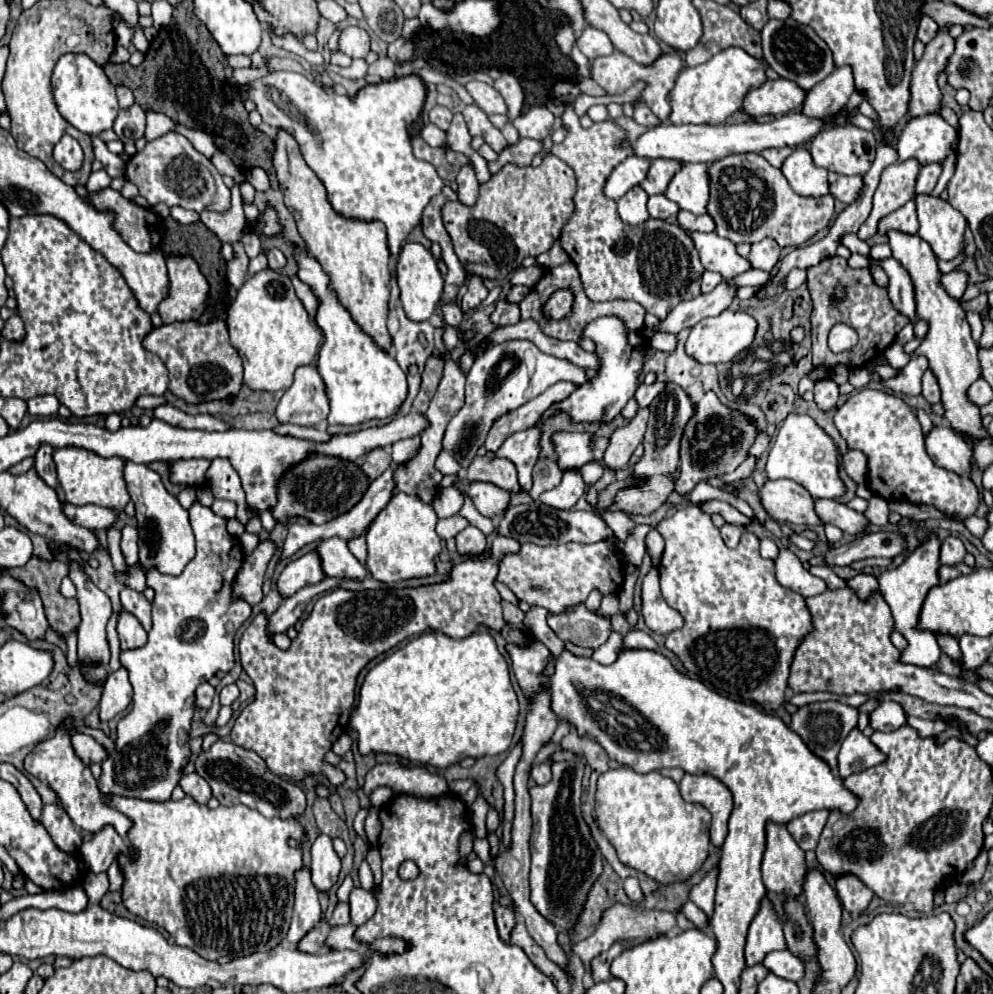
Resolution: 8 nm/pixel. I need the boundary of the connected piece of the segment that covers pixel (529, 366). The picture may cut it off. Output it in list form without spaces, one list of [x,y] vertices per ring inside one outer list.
[[[504,341],[484,351],[476,357],[472,369],[466,375],[466,403],[446,429],[444,451],[448,451],[464,469],[470,467],[472,459],[478,453],[478,447],[484,445],[488,431],[500,417],[522,407],[558,381],[584,385],[588,379],[584,375],[584,369],[572,365],[570,361],[542,353],[532,341]]]

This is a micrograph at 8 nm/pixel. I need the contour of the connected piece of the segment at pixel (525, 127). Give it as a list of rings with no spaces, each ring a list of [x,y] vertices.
[[[536,105],[536,107],[530,107],[526,113],[522,113],[520,117],[516,117],[512,121],[512,125],[520,133],[520,137],[530,137],[530,139],[542,141],[552,133],[554,115],[544,105]]]

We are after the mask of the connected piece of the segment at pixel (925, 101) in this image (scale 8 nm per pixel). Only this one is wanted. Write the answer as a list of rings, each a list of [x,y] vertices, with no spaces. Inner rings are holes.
[[[942,27],[940,33],[926,45],[924,57],[916,63],[910,81],[908,117],[922,117],[940,111],[942,91],[936,85],[936,77],[946,69],[954,53],[954,39]]]

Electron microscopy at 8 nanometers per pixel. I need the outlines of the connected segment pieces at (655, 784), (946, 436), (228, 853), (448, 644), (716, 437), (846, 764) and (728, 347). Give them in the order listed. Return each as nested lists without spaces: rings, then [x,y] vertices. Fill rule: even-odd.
[[[620,767],[602,773],[596,791],[596,817],[600,831],[616,849],[618,859],[660,885],[686,881],[708,859],[708,809],[686,803],[680,797],[678,785],[658,771],[636,773],[630,767]]]
[[[932,427],[932,433],[926,437],[926,449],[928,449],[928,455],[932,457],[932,461],[946,469],[946,471],[952,471],[960,477],[970,477],[972,473],[972,447],[950,427]]]
[[[188,795],[182,801],[164,803],[130,797],[106,797],[106,801],[134,823],[128,837],[132,847],[138,849],[138,859],[130,861],[130,857],[118,855],[126,877],[122,899],[130,913],[164,927],[176,941],[182,939],[186,947],[210,961],[224,955],[250,955],[268,947],[272,949],[284,941],[294,905],[294,873],[304,867],[302,843],[308,837],[298,819],[268,819],[246,805],[220,805],[218,809],[208,809]],[[290,839],[296,841],[298,847],[290,847]]]
[[[434,631],[434,633],[424,633],[420,637],[410,639],[404,647],[400,647],[398,651],[394,651],[390,654],[390,657],[386,657],[384,661],[380,661],[378,665],[374,665],[368,671],[368,675],[362,683],[362,689],[360,689],[360,703],[358,703],[356,711],[352,713],[348,727],[358,733],[358,749],[360,749],[362,755],[368,755],[368,753],[396,753],[396,755],[400,755],[404,759],[410,759],[410,761],[430,763],[434,767],[446,769],[448,765],[454,765],[464,757],[484,757],[484,755],[498,755],[498,753],[506,751],[512,743],[512,737],[514,737],[518,713],[520,713],[520,705],[518,705],[516,691],[510,683],[508,661],[498,651],[498,645],[496,645],[494,637],[488,631],[478,631],[478,633],[472,633],[464,639],[452,639],[452,637],[448,637],[440,631]]]
[[[712,391],[704,393],[682,437],[680,479],[676,481],[676,491],[690,493],[702,479],[714,479],[722,473],[732,473],[748,457],[746,451],[754,443],[754,435],[756,429],[744,415],[724,407]]]
[[[852,729],[838,753],[840,777],[850,777],[852,773],[860,773],[884,761],[886,761],[886,755],[868,737],[864,737],[860,729]]]
[[[726,309],[720,317],[708,317],[692,327],[692,333],[686,341],[686,353],[700,363],[728,363],[752,345],[756,337],[756,327],[756,319],[746,311]]]

